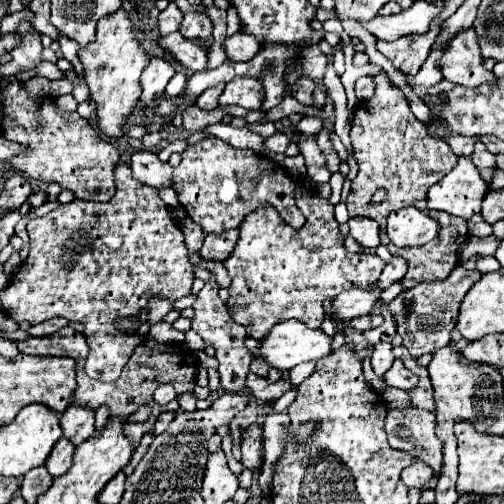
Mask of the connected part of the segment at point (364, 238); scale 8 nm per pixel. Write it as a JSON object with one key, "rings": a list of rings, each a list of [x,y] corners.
{"rings":[[[356,217],[348,221],[350,225],[350,235],[362,243],[364,247],[378,247],[380,239],[378,239],[378,223],[366,217]]]}

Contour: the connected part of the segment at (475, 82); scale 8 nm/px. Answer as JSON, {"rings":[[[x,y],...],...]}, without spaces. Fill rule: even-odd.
{"rings":[[[472,27],[452,37],[448,43],[448,53],[440,57],[440,71],[444,79],[464,87],[478,87],[482,83],[496,81],[494,73],[486,71],[482,65],[478,37]]]}

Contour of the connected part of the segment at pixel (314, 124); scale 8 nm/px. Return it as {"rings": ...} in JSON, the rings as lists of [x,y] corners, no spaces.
{"rings":[[[302,117],[302,121],[296,125],[298,131],[304,131],[306,135],[318,135],[322,131],[322,121],[318,117]]]}

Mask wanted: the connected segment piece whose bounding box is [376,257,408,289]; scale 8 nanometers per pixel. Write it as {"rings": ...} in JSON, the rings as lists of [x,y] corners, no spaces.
{"rings":[[[392,257],[392,261],[386,263],[376,287],[378,289],[388,289],[392,283],[396,283],[396,281],[400,281],[404,277],[406,269],[408,269],[408,265],[406,265],[406,261],[402,257]]]}

